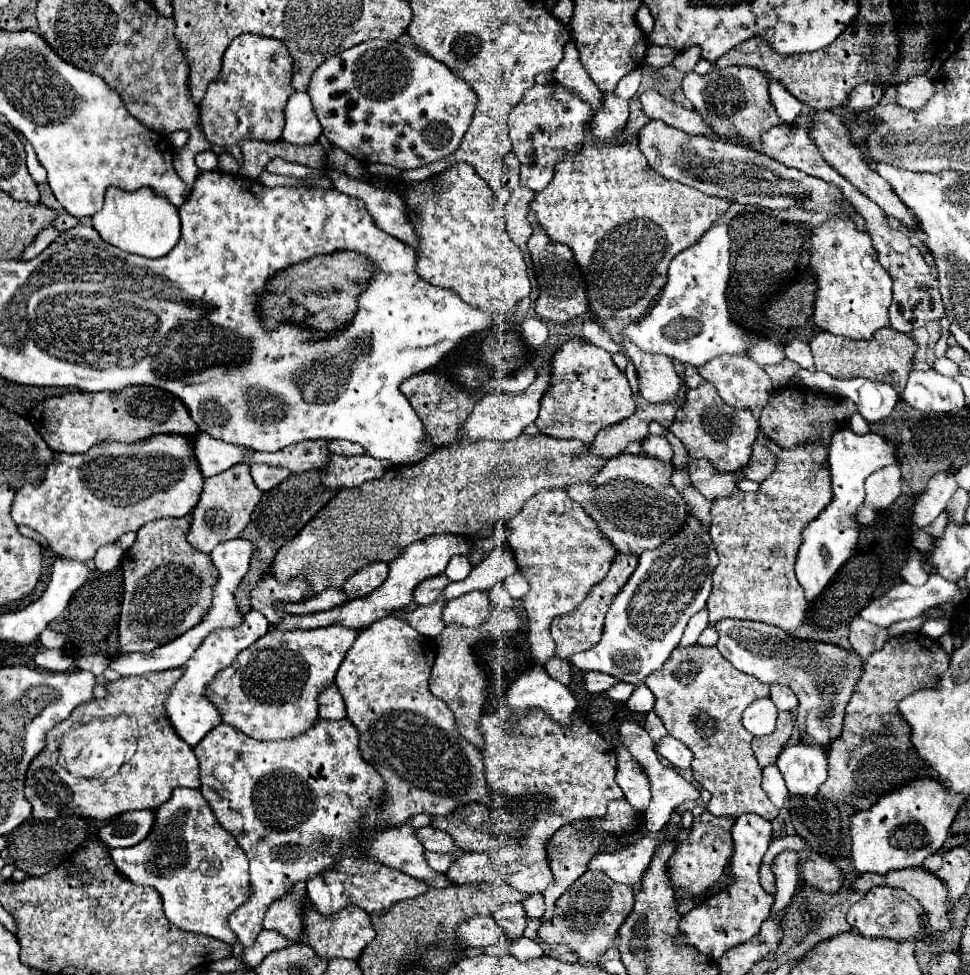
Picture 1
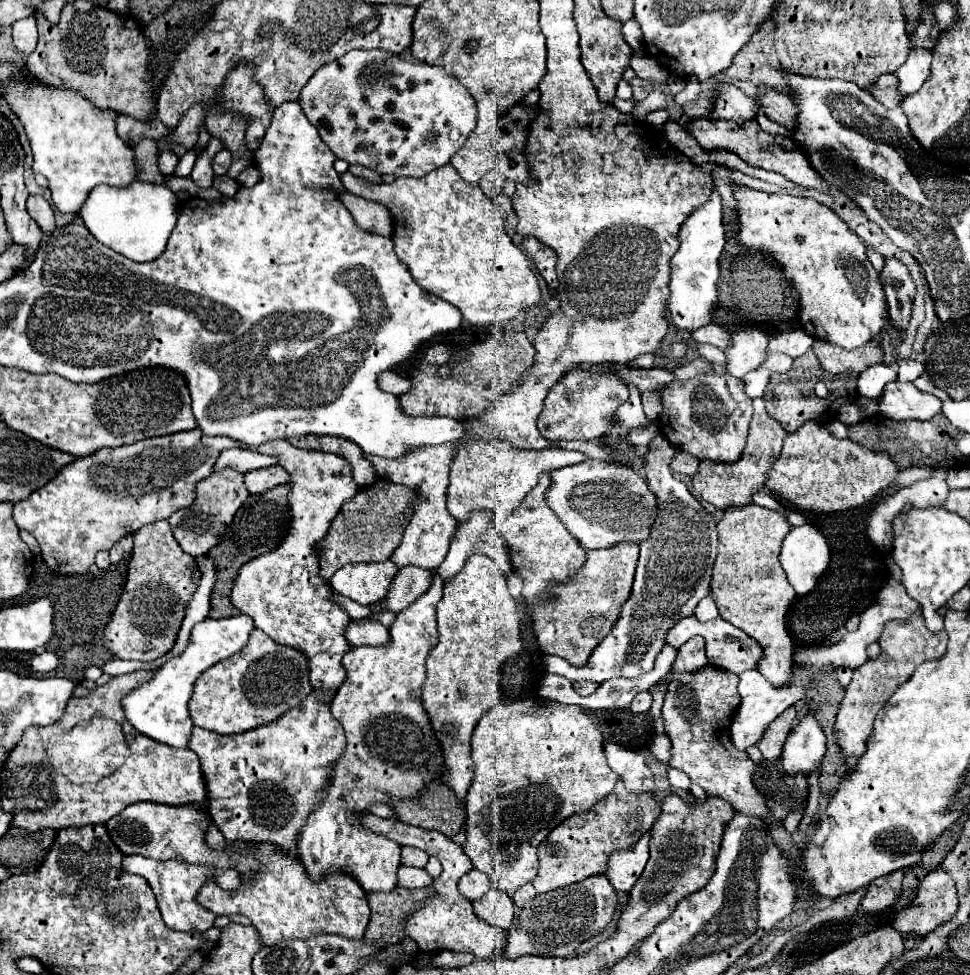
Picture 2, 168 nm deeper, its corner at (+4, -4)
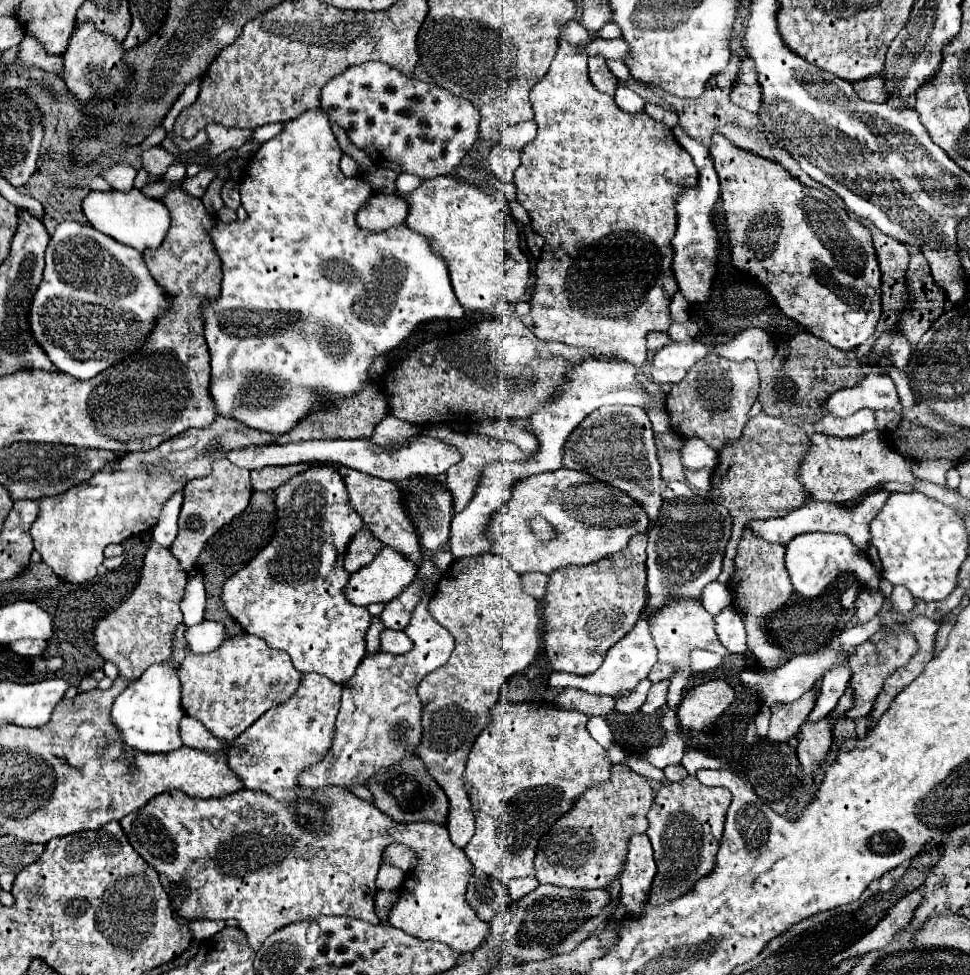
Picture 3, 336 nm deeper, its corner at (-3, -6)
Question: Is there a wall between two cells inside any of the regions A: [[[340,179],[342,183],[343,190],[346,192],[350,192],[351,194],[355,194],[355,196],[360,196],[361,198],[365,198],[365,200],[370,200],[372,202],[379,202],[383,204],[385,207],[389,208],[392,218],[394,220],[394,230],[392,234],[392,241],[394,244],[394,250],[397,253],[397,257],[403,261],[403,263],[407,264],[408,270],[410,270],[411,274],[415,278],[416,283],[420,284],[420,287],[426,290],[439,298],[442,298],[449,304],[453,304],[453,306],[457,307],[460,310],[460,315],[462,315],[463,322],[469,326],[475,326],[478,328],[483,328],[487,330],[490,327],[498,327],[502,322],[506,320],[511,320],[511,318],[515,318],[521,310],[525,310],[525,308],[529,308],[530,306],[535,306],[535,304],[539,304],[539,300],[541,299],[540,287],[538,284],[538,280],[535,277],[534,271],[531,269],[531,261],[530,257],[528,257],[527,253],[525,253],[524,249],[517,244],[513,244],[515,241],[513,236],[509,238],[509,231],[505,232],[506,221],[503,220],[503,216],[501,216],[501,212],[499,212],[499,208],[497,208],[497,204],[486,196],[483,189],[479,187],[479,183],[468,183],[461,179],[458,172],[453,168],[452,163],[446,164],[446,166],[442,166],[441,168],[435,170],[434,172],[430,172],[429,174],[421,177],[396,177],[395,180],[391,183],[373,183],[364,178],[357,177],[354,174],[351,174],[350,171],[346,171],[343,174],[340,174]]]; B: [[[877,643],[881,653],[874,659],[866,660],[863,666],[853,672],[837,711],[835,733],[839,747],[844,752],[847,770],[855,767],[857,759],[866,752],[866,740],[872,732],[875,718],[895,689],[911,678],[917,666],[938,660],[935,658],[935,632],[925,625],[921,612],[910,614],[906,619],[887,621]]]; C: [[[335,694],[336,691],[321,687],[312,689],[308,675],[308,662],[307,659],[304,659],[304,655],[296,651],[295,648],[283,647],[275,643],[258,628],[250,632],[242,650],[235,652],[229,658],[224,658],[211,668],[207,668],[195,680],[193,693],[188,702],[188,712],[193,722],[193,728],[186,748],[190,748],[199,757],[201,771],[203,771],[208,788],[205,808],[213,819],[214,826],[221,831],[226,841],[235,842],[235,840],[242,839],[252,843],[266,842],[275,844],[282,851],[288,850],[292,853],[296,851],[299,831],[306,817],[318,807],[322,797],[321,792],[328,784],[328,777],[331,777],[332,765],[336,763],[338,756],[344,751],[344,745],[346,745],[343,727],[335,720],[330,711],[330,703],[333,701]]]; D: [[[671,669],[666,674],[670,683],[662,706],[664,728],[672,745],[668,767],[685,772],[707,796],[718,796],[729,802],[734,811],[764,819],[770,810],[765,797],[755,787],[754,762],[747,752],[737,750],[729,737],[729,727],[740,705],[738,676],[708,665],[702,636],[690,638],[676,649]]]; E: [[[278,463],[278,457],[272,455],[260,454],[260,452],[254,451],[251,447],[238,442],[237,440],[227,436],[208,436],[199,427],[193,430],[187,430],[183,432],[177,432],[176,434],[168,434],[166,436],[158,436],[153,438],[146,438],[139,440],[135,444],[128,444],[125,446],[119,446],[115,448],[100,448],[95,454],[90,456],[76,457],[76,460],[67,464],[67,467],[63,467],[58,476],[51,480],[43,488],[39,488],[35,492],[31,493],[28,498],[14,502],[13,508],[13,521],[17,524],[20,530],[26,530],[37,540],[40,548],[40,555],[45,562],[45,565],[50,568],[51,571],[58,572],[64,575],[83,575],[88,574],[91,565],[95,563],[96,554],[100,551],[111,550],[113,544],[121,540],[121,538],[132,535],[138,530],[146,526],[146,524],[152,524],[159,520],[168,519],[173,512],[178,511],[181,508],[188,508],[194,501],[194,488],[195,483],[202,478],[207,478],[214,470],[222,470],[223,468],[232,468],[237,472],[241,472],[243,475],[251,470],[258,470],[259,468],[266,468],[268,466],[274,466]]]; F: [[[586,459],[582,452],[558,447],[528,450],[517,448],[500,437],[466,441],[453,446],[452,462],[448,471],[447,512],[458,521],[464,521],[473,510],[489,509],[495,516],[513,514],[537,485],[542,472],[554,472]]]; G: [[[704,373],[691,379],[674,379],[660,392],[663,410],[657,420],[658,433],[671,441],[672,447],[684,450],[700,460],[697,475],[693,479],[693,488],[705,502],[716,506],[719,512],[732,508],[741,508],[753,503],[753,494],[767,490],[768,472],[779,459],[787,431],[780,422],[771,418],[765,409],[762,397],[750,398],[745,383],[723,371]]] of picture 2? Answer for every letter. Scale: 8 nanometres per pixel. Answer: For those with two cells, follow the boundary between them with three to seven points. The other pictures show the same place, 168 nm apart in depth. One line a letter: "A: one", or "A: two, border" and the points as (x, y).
A: one
B: one
C: two, border (311, 688), (294, 707), (288, 708), (267, 723), (245, 731), (224, 734), (193, 725)
D: two, border (707, 665), (695, 671), (672, 671)
E: two, border (250, 448), (235, 446), (225, 449), (217, 457), (214, 469)
F: one
G: two, border (752, 399), (752, 414), (740, 456), (728, 462), (710, 459), (700, 461)

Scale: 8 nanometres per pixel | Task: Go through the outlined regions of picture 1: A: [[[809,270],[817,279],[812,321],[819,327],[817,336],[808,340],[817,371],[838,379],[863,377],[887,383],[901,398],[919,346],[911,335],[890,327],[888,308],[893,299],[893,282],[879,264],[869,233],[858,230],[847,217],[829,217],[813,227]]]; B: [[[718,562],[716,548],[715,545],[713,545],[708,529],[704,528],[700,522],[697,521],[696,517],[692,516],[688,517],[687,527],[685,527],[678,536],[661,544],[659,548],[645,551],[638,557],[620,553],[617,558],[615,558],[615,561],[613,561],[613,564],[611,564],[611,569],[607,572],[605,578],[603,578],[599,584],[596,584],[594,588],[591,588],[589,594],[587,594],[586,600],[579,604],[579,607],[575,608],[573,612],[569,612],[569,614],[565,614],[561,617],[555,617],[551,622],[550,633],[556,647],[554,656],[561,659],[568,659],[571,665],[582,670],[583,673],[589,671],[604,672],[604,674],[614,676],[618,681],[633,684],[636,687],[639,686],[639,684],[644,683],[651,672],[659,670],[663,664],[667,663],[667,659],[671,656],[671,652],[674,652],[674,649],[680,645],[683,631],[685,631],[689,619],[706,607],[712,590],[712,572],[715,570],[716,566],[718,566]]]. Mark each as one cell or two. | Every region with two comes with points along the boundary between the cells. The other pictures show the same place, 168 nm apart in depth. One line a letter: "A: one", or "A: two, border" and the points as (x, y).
A: two, border (889, 325), (880, 327), (871, 337), (857, 339), (831, 331), (817, 330)
B: two, border (638, 557), (636, 567), (606, 611), (599, 639), (589, 648), (573, 653), (567, 658)

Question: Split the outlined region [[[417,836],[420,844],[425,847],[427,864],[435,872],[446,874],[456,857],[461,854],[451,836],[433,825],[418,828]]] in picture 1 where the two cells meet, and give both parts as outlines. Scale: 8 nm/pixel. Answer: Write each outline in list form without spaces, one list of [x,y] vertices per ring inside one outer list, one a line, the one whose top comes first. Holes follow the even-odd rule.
[[[433,825],[418,828],[417,836],[420,844],[425,847],[425,851],[454,854],[456,856],[461,854],[451,836],[448,836],[447,832],[443,830],[434,828]]]
[[[425,852],[425,859],[427,864],[431,866],[432,870],[439,872],[441,874],[446,874],[451,864],[455,862],[456,855],[447,853],[435,853],[435,852]]]

